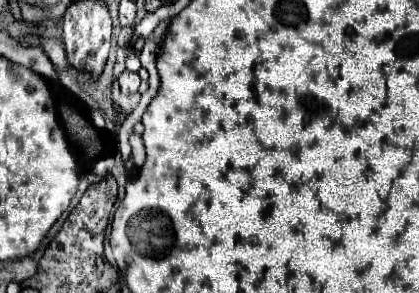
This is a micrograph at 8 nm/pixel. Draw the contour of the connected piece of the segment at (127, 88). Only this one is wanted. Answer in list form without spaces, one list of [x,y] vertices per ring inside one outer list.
[[[123,70],[119,76],[117,76],[117,82],[121,86],[121,90],[125,94],[133,94],[139,90],[139,84],[141,84],[141,78],[137,72],[129,72],[129,70]]]

